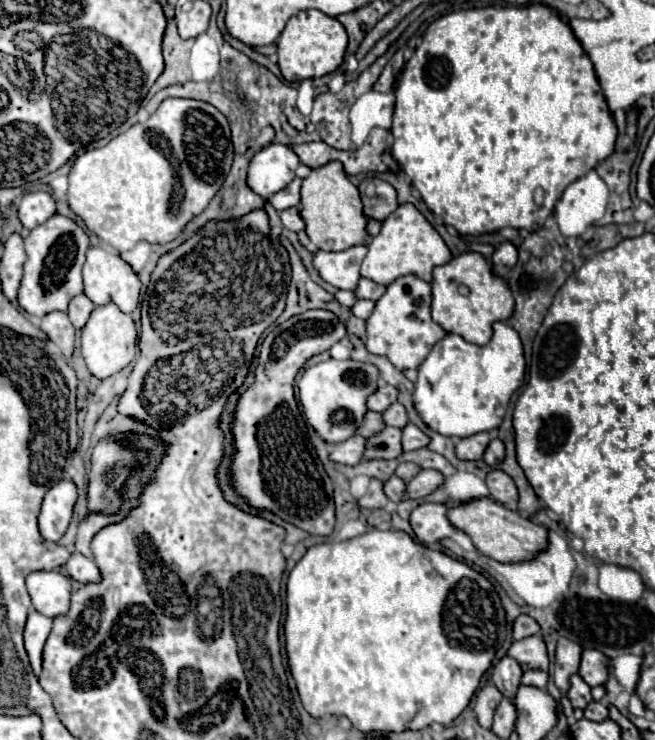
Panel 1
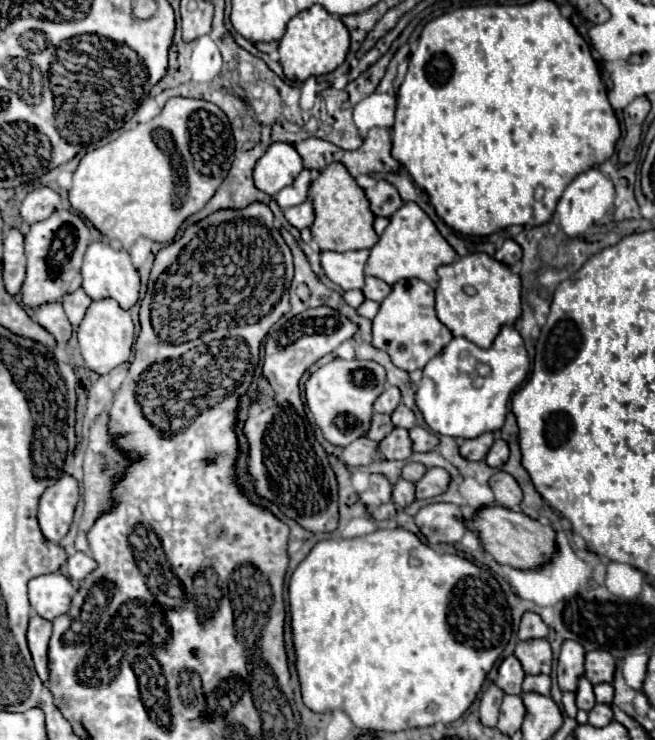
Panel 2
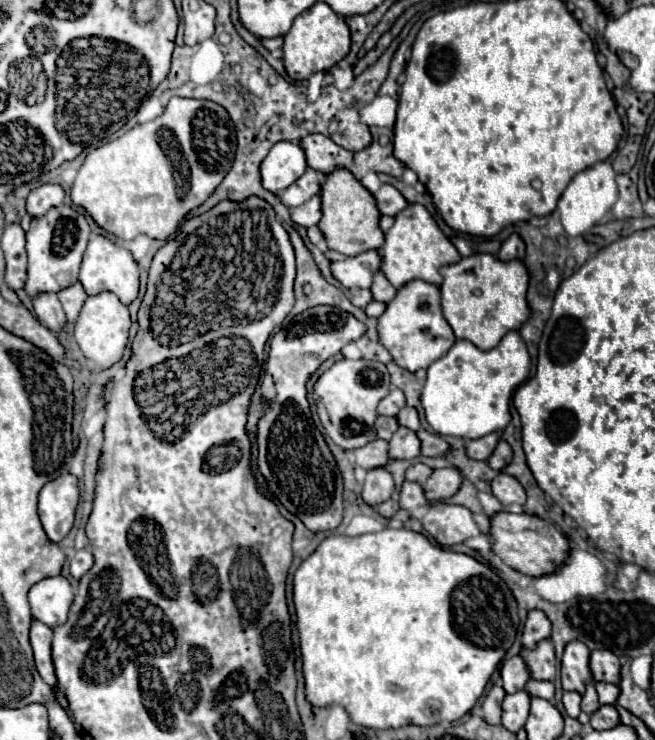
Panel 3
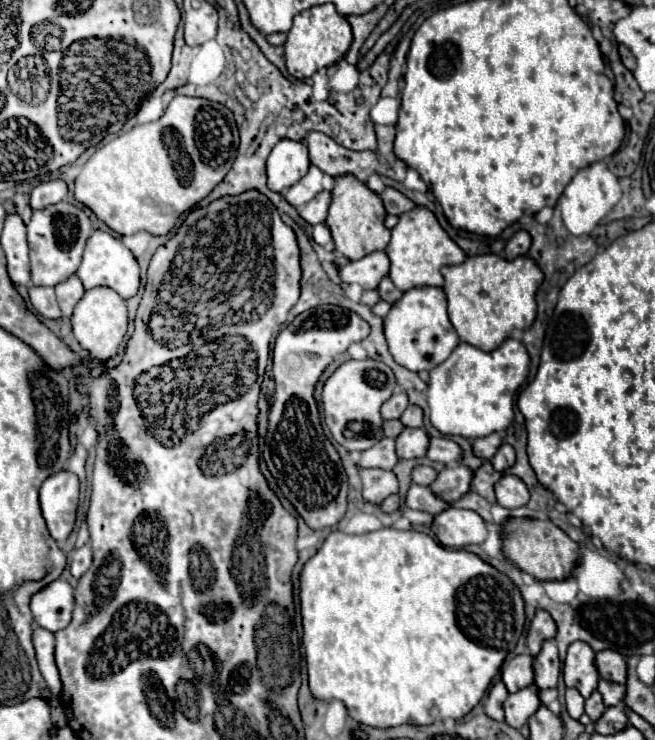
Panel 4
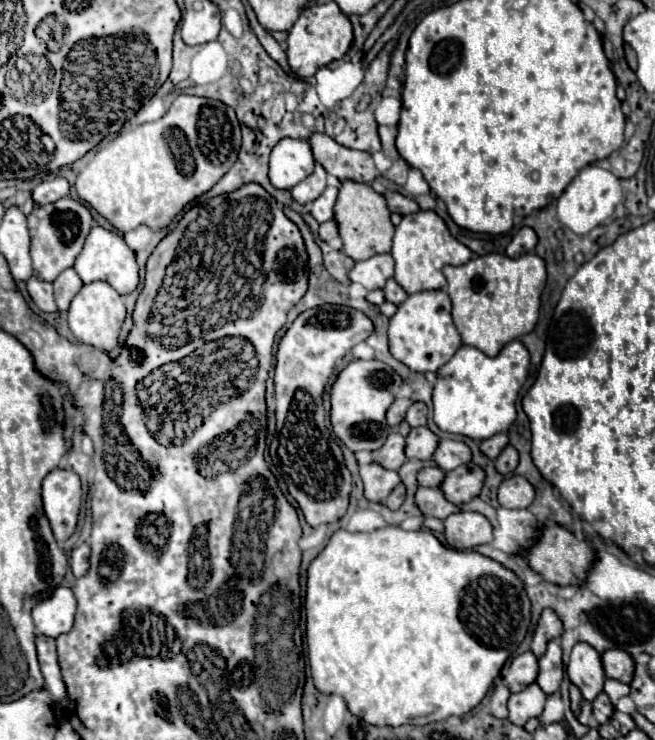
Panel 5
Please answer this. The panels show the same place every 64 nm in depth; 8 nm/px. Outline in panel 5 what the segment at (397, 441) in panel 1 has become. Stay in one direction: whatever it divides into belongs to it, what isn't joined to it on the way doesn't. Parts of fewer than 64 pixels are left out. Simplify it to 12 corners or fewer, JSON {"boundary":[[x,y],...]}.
{"boundary":[[426,426],[406,438],[408,458],[432,460],[440,438]]}

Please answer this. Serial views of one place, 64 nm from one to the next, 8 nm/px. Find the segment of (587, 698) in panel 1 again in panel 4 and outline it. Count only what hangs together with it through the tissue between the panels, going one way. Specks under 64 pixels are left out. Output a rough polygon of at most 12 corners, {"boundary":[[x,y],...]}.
{"boundary":[[594,692],[586,700],[586,714],[598,720],[606,706],[602,694]]}

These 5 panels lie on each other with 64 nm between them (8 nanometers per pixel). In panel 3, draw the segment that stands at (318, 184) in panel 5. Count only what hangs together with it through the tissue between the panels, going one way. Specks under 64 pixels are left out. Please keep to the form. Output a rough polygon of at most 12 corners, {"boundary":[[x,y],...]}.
{"boundary":[[308,168],[280,194],[290,208],[308,202],[322,188],[320,174]]}

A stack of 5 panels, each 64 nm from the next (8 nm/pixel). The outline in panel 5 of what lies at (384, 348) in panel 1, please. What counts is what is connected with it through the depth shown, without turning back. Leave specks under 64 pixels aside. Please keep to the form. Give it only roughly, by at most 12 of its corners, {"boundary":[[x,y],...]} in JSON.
{"boundary":[[444,290],[410,294],[390,318],[390,352],[440,370],[462,346]]}

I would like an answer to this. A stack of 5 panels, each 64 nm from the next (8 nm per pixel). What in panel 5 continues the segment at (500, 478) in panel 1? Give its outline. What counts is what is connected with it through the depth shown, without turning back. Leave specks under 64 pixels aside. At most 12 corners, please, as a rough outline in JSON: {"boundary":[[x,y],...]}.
{"boundary":[[522,476],[500,484],[498,502],[504,508],[528,508],[534,486]]}

